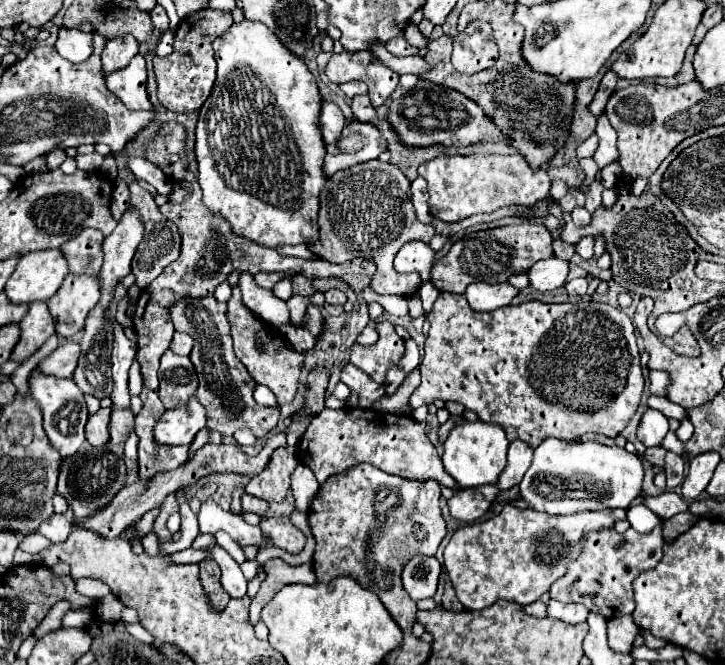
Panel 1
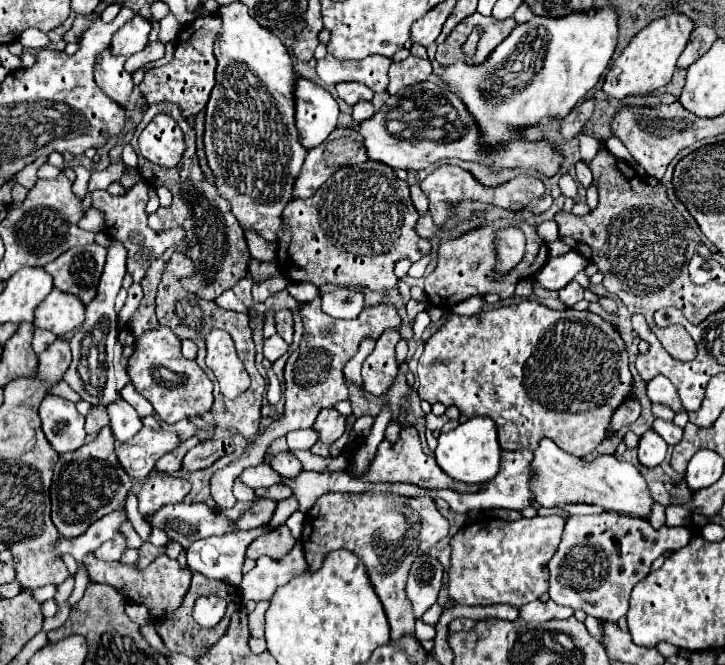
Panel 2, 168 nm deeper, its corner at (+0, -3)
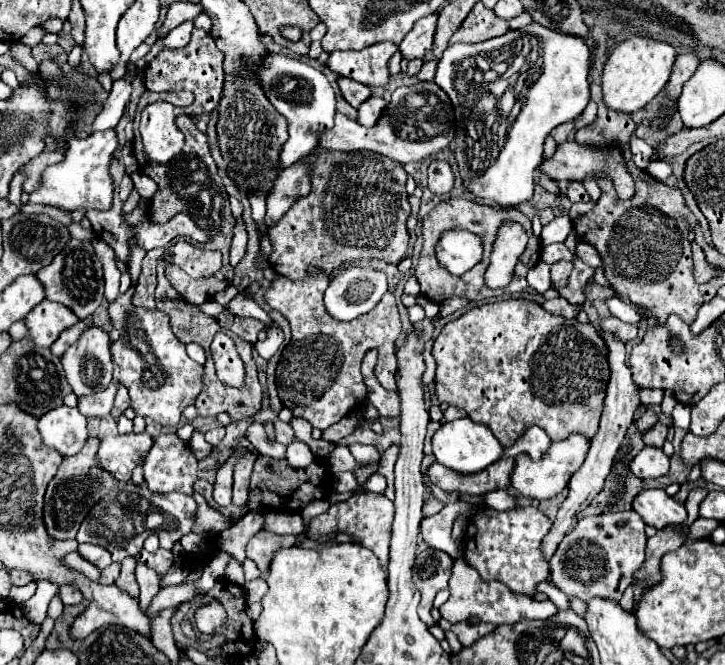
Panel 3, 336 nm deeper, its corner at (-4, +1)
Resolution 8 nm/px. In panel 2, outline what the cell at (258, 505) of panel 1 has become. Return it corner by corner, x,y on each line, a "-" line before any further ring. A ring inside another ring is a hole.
235,480
235,486
233,486
233,494
239,502
253,502
255,500
255,492
247,486
243,486
239,480

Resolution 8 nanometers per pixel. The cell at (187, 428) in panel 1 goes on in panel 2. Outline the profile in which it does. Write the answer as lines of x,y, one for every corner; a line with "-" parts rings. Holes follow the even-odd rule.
141,428
135,438
117,448
117,458
131,478
145,478
153,470
153,464
177,446
181,446
179,432

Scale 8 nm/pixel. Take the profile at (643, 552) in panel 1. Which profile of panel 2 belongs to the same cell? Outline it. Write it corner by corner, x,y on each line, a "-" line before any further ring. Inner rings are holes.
619,512
571,516
565,526
559,550
549,562
549,596
561,606
583,610
601,622
619,622
629,610
633,586
651,572
651,564
667,550
679,550
691,540
683,526
661,526
655,530
649,520

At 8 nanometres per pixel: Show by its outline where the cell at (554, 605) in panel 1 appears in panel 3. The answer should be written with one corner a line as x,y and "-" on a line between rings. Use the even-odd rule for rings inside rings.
463,558
455,560
453,564
453,576
449,580
449,600
439,608
441,616
449,622
461,622
461,620
481,620
491,624
515,624
521,620
547,620
557,612
557,606
551,600
537,602
523,594
513,594
503,582
481,582
477,570
467,566

